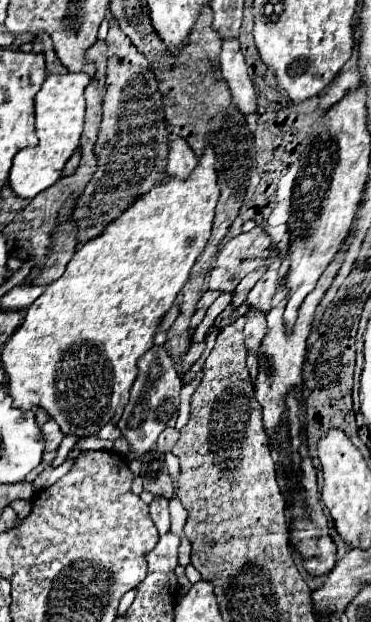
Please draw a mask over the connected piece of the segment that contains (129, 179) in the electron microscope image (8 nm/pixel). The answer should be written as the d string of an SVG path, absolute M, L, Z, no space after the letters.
M115 19L109 21L107 47L107 93L103 99L101 131L95 145L99 167L75 209L75 219L79 221L79 243L97 237L107 223L119 217L139 195L147 193L167 175L167 123L155 75L151 73L147 59L139 55Z

